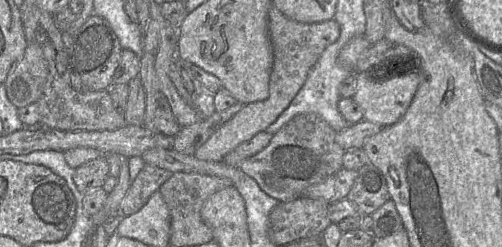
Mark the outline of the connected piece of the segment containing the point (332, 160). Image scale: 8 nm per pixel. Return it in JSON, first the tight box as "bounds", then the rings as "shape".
{"bounds":[237,113,345,203],"shape":[[[302,113],[299,115],[296,115],[293,117],[290,121],[288,121],[280,130],[278,130],[272,137],[270,143],[259,153],[251,156],[250,158],[247,158],[243,161],[241,161],[237,166],[239,170],[244,172],[246,175],[253,178],[259,187],[270,197],[277,199],[280,201],[280,203],[290,202],[293,200],[296,200],[300,197],[302,197],[304,191],[314,185],[318,184],[320,182],[325,181],[327,178],[335,174],[337,171],[339,171],[341,168],[343,168],[343,155],[345,153],[345,150],[336,142],[336,134],[337,131],[335,131],[324,119],[322,119],[319,115],[315,113]]]}

